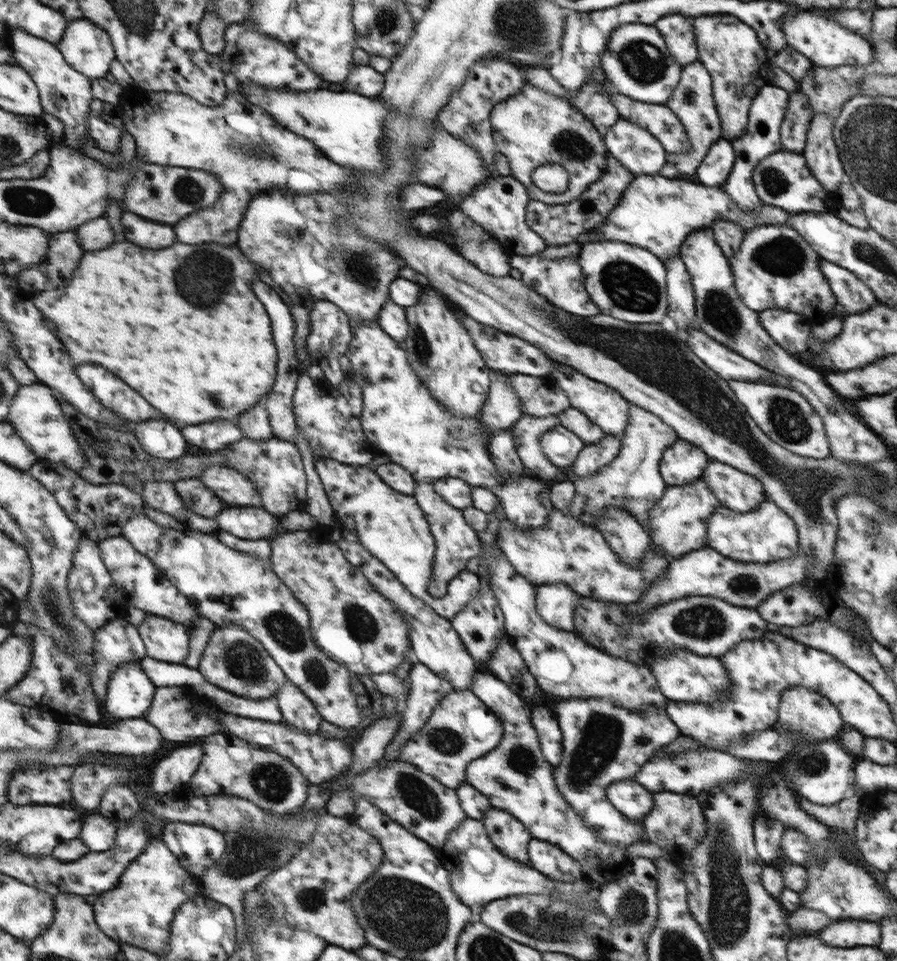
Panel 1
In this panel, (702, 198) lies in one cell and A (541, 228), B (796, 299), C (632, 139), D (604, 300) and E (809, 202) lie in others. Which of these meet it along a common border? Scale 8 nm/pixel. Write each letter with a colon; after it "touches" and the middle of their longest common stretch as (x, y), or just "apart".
A: touches (614, 205)
B: touches (764, 224)
C: touches (645, 174)
D: touches (625, 242)
E: touches (776, 206)

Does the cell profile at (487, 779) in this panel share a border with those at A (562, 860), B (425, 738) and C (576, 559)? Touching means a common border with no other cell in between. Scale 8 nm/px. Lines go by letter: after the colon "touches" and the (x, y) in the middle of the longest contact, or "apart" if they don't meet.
A: touches (562, 850)
B: touches (479, 698)
C: apart

